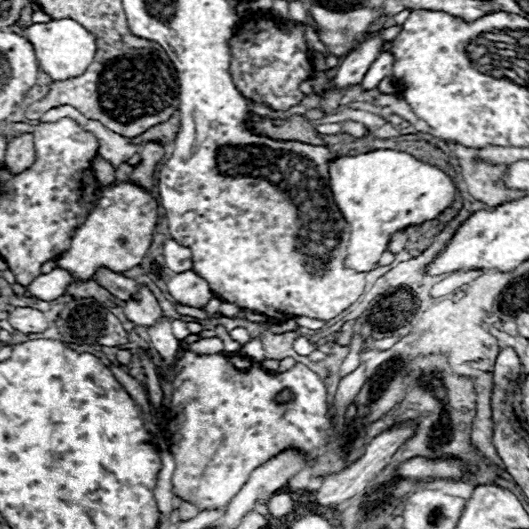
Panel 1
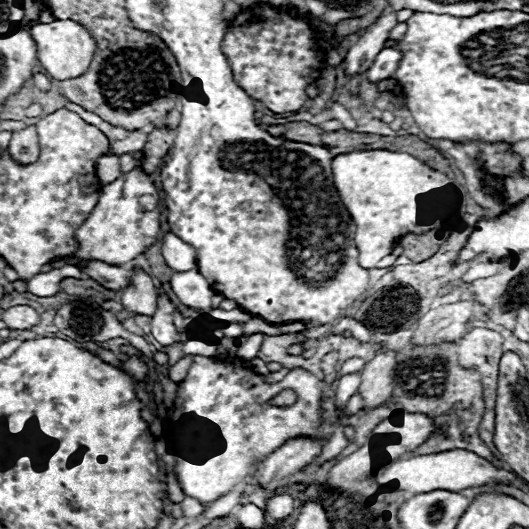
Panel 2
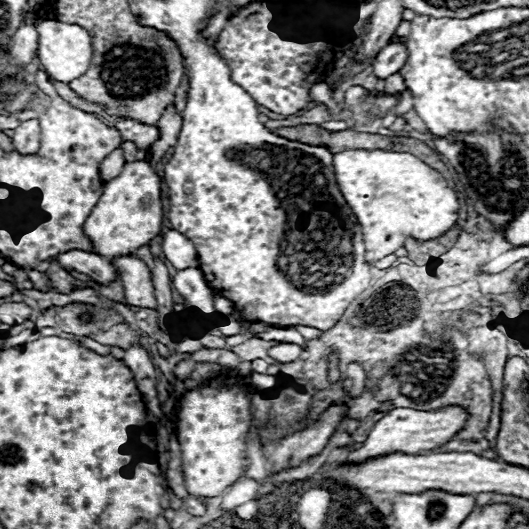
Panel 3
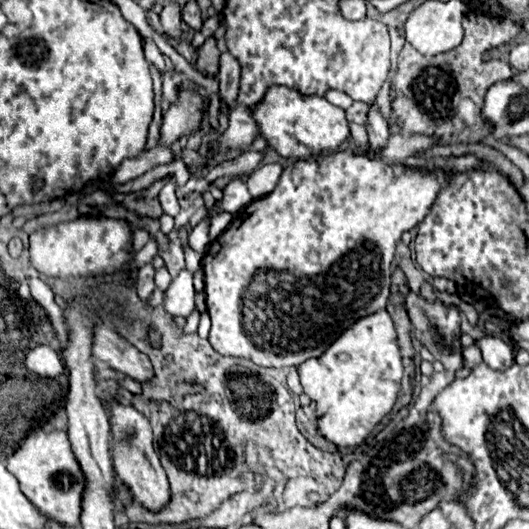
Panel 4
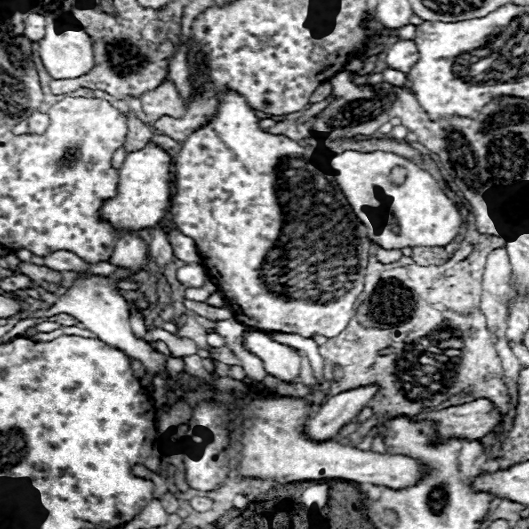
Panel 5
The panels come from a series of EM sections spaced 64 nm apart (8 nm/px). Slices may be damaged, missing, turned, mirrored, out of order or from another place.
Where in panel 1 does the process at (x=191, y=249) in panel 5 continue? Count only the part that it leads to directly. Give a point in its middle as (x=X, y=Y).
(x=178, y=259)

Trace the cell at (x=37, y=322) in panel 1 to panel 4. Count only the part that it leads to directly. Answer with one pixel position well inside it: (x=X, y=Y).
(x=169, y=17)

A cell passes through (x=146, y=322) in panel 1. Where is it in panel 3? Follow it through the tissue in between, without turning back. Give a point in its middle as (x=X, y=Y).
(x=140, y=291)

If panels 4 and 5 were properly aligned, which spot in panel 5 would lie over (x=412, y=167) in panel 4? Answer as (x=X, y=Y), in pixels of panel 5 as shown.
(x=198, y=101)

